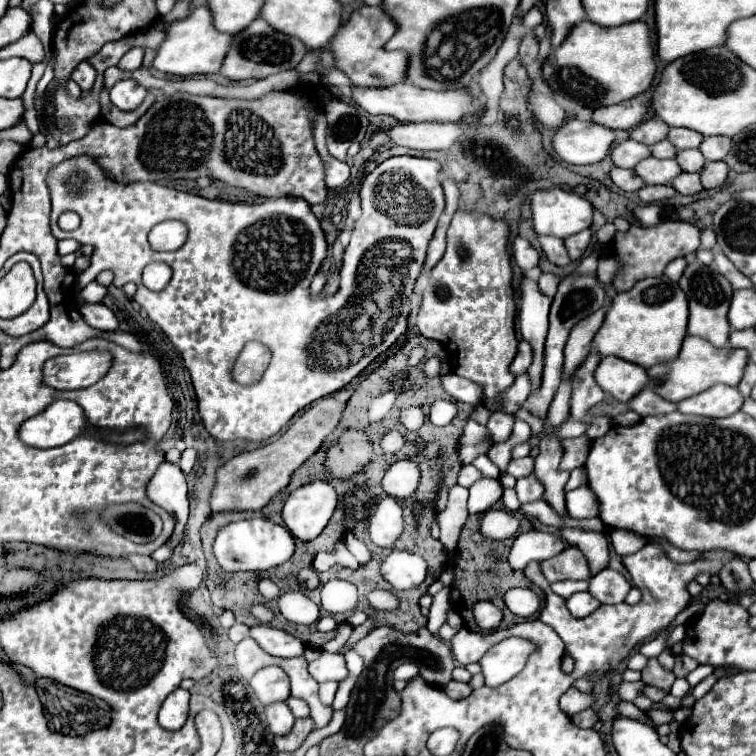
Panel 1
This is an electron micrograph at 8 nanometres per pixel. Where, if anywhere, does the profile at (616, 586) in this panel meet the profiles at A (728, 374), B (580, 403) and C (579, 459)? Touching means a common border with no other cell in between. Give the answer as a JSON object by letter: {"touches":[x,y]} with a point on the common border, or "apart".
{"A":"apart","B":"apart","C":"apart"}

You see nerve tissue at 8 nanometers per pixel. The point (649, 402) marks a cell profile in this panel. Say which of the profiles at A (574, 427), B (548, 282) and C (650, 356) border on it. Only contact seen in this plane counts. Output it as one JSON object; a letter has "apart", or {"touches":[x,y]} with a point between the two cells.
{"A":"apart","B":"apart","C":"apart"}

